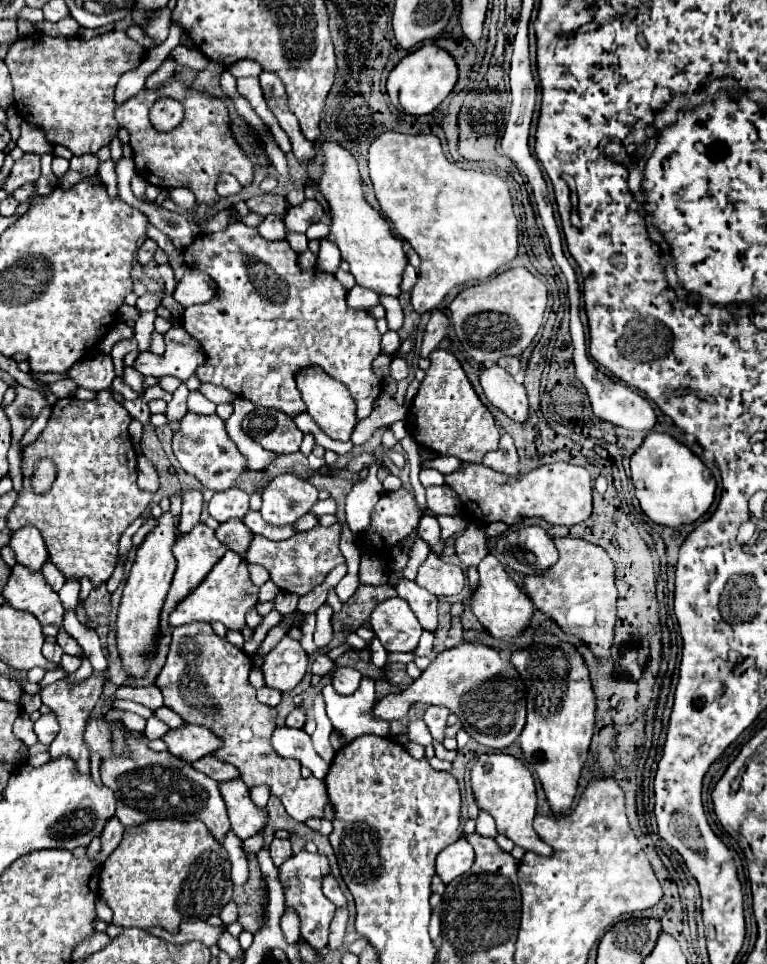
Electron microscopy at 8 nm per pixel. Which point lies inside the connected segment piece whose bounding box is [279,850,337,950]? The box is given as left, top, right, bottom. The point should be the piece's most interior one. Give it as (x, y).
(300, 876)

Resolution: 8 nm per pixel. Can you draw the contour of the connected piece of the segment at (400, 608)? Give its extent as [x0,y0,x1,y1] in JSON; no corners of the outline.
[369,596,423,652]

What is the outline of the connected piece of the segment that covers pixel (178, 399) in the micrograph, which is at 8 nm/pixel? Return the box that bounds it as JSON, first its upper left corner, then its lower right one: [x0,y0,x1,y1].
[165,387,189,420]

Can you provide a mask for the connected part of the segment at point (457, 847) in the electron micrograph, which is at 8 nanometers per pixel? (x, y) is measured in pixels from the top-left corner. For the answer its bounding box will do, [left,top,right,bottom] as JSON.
[437,838,475,884]

